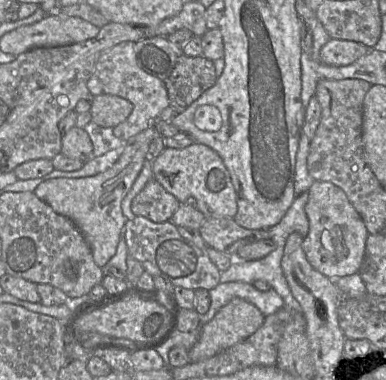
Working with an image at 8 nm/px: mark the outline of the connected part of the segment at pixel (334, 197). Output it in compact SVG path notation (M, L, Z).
M315 180L307 193L308 200L304 210L309 230L303 239L302 248L308 262L314 269L332 280L358 273L368 236L360 215L344 191L330 182Z

